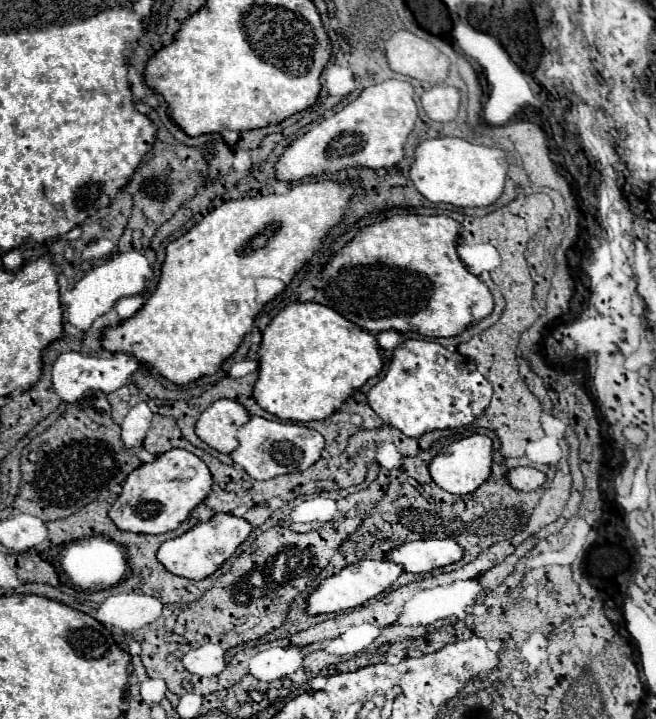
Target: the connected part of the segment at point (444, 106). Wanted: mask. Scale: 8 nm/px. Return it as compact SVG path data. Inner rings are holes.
M432 86L420 96L420 104L428 118L436 122L450 122L456 118L460 106L460 92L452 86Z

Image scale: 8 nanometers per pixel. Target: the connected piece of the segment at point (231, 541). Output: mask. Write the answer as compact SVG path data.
M214 514L214 518L210 518L208 522L200 522L186 534L164 542L158 548L158 562L164 564L166 570L170 570L176 576L202 580L216 572L234 554L234 550L246 540L250 530L252 526L242 518L236 518L232 514Z

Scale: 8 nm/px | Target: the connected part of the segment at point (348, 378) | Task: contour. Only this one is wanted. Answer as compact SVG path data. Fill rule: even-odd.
M296 302L296 304L290 304L284 310L280 310L262 332L262 342L260 342L260 348L258 348L258 380L254 384L254 400L258 402L258 406L262 406L266 412L278 416L280 420L292 420L292 422L324 420L330 414L334 414L334 410L338 410L362 384L366 384L370 378L374 378L380 370L382 370L382 358L378 354L378 342L376 342L376 336L372 332L362 330L360 326L354 326L350 320L342 318L338 312L330 310L328 306L322 306L322 304L316 304L316 302Z

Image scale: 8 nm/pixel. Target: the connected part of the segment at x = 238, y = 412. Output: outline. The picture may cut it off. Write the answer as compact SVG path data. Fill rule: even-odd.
M218 400L196 422L196 436L210 448L230 454L236 446L236 430L248 422L248 412L234 400Z

